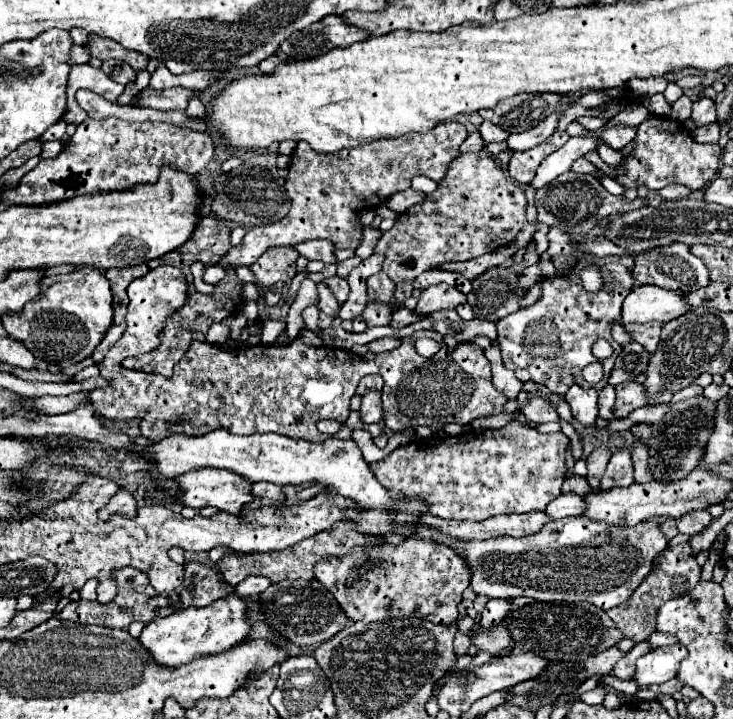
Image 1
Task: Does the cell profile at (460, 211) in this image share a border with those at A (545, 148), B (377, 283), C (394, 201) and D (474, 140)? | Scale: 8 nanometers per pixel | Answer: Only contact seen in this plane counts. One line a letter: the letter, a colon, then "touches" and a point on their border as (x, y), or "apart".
A: touches (515, 181)
B: touches (393, 284)
C: touches (413, 205)
D: touches (471, 150)

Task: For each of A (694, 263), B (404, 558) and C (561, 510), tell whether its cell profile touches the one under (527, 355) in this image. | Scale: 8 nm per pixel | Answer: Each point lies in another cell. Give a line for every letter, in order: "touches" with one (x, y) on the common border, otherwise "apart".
A: touches (632, 270)
B: apart
C: apart

